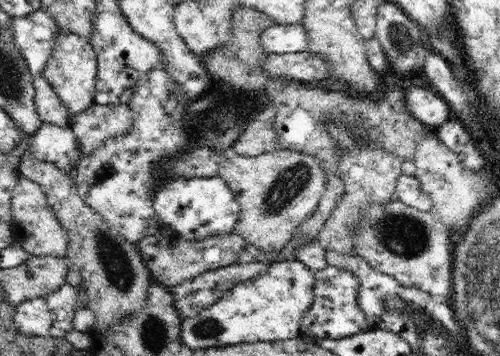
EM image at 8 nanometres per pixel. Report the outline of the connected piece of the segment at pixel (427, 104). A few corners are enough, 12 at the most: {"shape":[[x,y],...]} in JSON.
{"shape":[[430,86],[405,87],[407,109],[435,130],[448,103]]}

